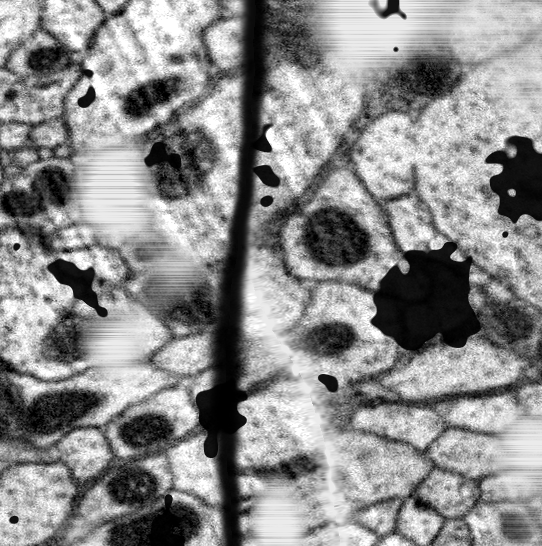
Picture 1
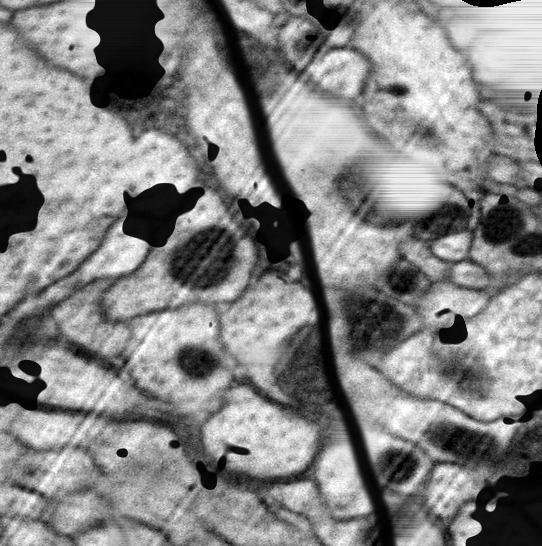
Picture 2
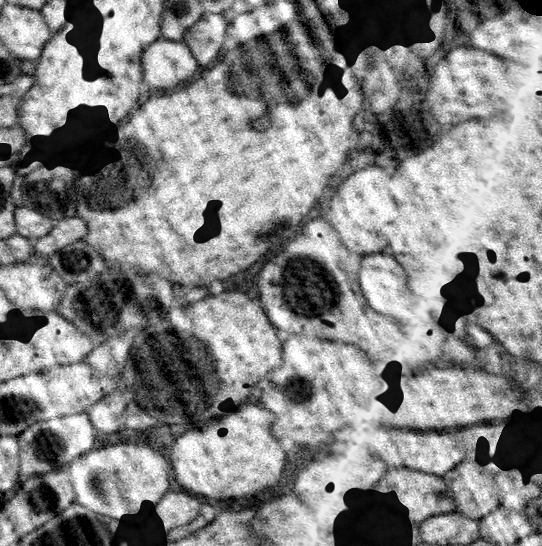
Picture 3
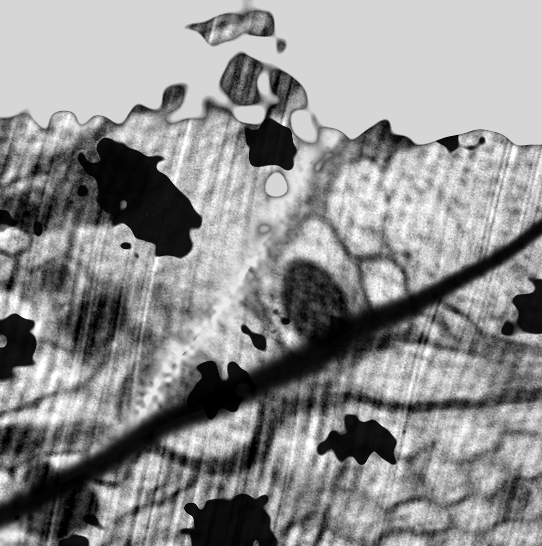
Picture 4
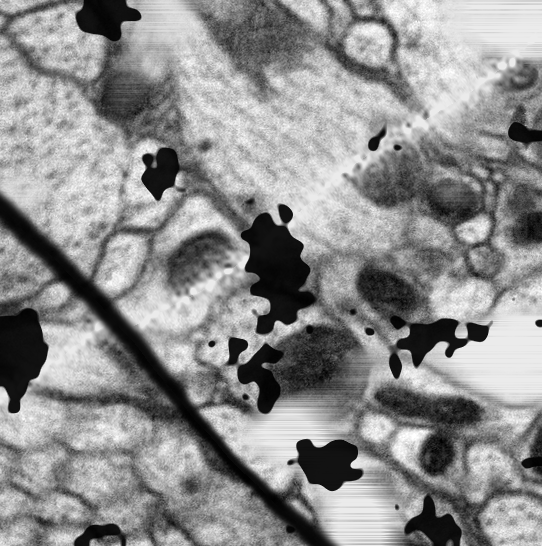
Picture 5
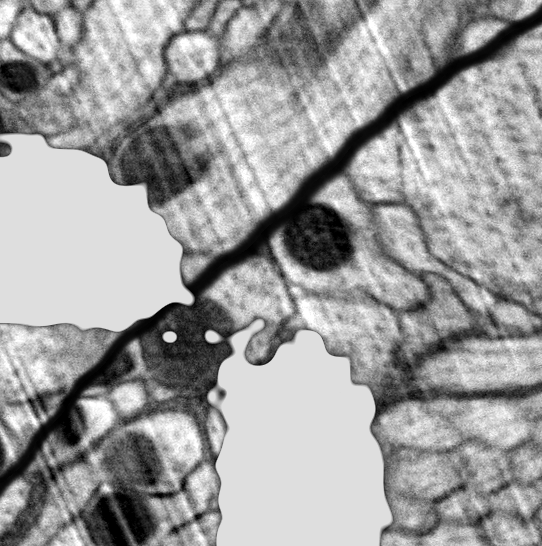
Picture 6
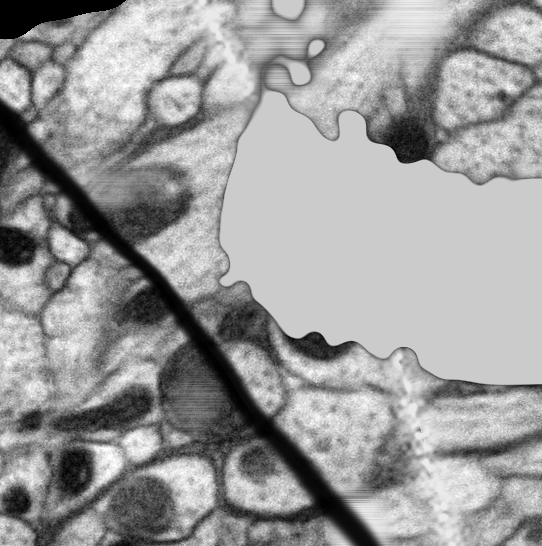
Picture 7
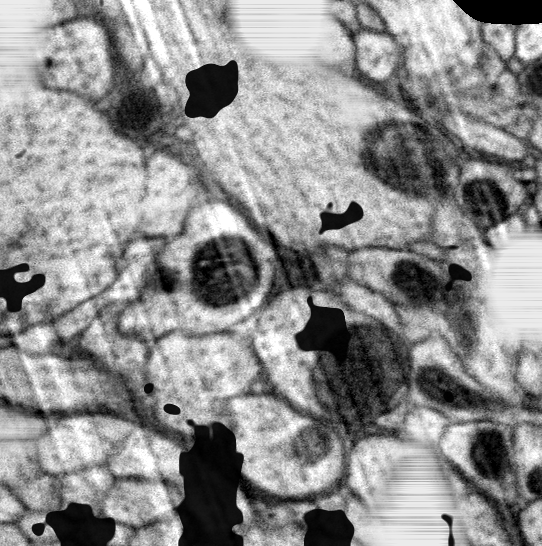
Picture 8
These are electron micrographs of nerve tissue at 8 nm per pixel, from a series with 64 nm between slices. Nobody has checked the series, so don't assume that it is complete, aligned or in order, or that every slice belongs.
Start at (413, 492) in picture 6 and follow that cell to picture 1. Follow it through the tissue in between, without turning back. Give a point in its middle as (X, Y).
(474, 456)

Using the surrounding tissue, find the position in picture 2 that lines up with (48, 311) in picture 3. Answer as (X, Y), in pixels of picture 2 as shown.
(422, 332)

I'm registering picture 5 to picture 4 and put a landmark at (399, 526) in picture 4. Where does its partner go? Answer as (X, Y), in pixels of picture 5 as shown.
(73, 516)

